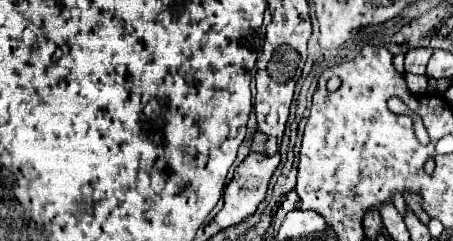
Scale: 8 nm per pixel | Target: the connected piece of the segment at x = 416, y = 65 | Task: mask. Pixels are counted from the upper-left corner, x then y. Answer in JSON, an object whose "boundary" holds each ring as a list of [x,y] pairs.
{"boundary":[[[411,49],[405,53],[405,73],[425,75],[427,61],[431,57],[431,49]]]}

